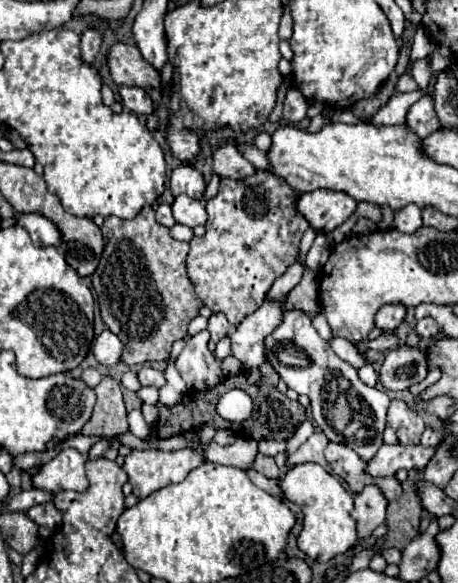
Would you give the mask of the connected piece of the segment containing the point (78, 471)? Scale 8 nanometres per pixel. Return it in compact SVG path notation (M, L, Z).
M65 449L65 451L61 451L53 461L45 463L45 465L31 477L33 487L35 487L35 489L49 491L49 493L53 493L53 495L57 495L59 491L67 491L67 489L77 491L77 493L83 493L83 491L87 491L87 487L89 487L89 481L87 481L87 477L85 477L85 461L87 461L87 459L85 459L79 451L75 451L75 449Z

